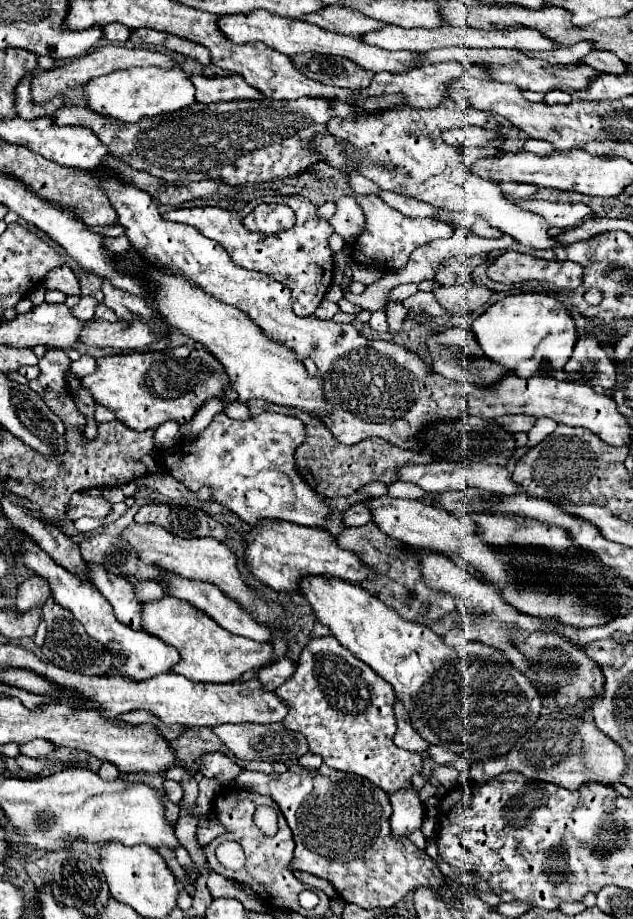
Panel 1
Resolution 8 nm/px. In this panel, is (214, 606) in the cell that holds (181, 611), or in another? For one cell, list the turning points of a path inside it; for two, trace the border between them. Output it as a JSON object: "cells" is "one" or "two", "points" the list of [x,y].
{"cells":"two","points":[[170,595],[189,602],[198,610],[205,612],[214,622],[217,622],[228,632],[245,636],[256,642],[272,643]]}

